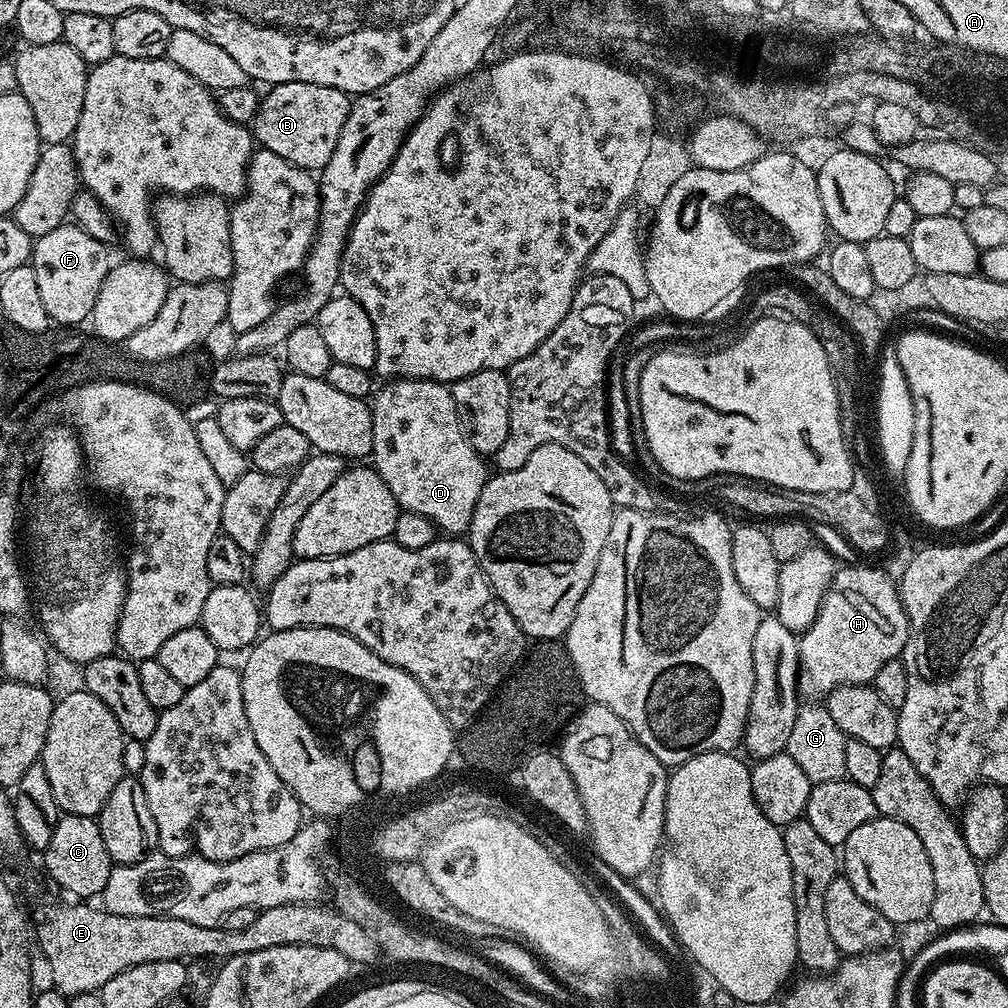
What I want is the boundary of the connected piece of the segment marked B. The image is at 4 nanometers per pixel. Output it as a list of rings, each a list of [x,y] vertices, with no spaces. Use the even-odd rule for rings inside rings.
[[[282,82],[273,84],[263,93],[256,117],[252,119],[250,131],[255,143],[266,150],[274,150],[278,158],[286,158],[294,166],[316,174],[330,162],[330,154],[334,154],[334,146],[338,146],[338,134],[342,134],[342,126],[348,117],[350,107],[349,93],[334,90],[330,86],[318,86],[314,82]]]

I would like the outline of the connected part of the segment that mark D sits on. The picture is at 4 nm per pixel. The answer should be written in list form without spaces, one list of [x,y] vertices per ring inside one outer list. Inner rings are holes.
[[[403,378],[385,384],[370,404],[374,422],[371,467],[390,486],[390,494],[403,511],[430,518],[441,533],[467,533],[486,479],[486,460],[464,437],[451,387],[436,380]]]

